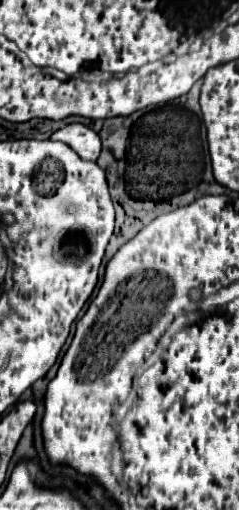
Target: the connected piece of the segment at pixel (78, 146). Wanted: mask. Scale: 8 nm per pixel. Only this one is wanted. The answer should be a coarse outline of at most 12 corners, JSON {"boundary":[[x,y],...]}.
{"boundary":[[65,124],[51,134],[83,160],[97,160],[99,134],[85,124]]}

